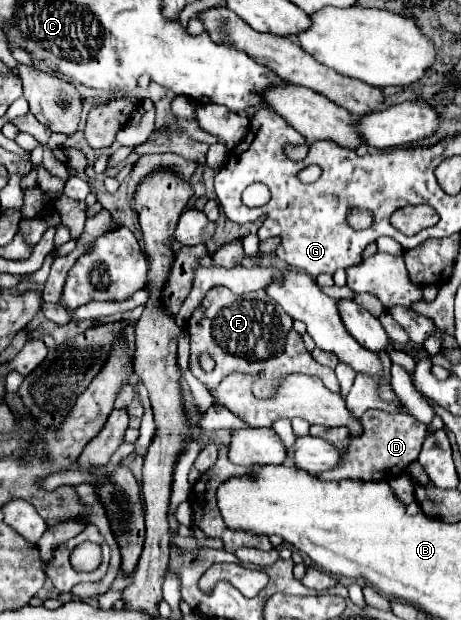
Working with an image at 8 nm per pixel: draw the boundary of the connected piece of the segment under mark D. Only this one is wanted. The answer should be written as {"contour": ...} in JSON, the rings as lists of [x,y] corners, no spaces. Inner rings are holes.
{"contour":[[[368,410],[364,412],[364,434],[358,438],[350,438],[350,448],[344,454],[344,460],[338,468],[318,474],[318,480],[392,480],[416,462],[420,446],[426,436],[426,424],[418,422],[410,414],[392,414],[384,410]]]}

